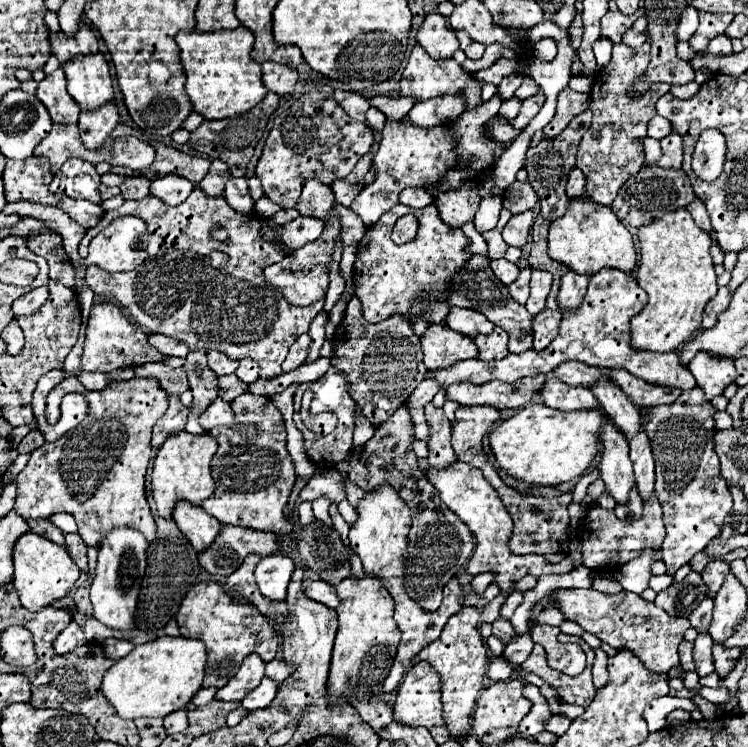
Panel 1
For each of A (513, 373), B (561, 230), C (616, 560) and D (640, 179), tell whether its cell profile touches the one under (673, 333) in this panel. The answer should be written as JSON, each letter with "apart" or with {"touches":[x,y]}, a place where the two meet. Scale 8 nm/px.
{"A":{"touches":[638,313]},"B":{"touches":[637,261]},"C":"apart","D":{"touches":[661,216]}}

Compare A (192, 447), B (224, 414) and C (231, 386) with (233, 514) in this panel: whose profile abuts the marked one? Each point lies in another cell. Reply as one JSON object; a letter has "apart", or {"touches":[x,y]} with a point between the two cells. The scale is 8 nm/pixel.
{"A":{"touches":[210,467]},"B":{"touches":[226,424]},"C":{"touches":[239,395]}}

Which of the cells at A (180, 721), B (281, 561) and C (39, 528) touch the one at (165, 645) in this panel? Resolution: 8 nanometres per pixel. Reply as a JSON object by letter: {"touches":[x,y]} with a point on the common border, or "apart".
{"A":{"touches":[174,711]},"B":"apart","C":"apart"}

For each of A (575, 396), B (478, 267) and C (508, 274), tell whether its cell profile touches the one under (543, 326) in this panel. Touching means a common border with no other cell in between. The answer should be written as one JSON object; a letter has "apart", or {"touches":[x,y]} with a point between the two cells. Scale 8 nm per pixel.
{"A":"apart","B":{"touches":[531,332]},"C":"apart"}

